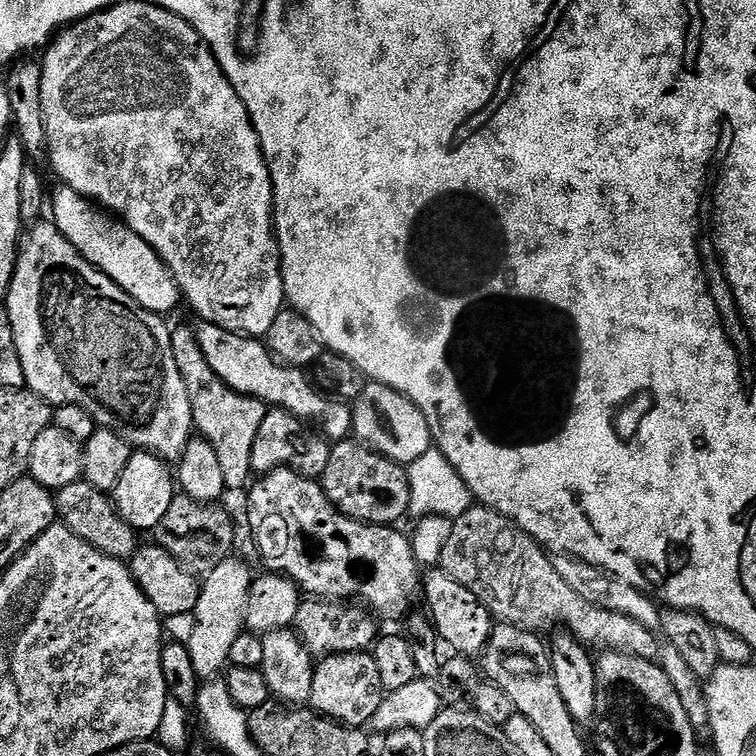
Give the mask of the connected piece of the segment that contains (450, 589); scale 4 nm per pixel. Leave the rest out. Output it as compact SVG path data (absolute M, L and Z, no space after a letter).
M432 566L423 573L422 596L428 599L426 612L432 619L439 639L445 645L448 643L453 653L476 658L484 652L491 640L494 617L466 586L462 586L458 579L452 578L441 566Z

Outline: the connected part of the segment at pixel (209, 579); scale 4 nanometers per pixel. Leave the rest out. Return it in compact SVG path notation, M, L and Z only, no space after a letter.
M236 559L222 561L203 577L200 586L200 597L195 610L196 625L193 637L188 640L187 645L190 658L194 658L196 675L204 682L219 677L229 667L230 646L234 646L238 634L246 628L244 619L248 610L254 572Z

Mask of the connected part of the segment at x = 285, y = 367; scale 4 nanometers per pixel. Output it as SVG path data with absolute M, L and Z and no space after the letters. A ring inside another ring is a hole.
M201 323L199 327L195 329L196 340L202 346L208 365L218 374L218 378L222 378L225 386L244 396L263 400L269 406L293 412L300 420L315 426L320 435L329 441L346 440L353 435L353 405L325 394L313 383L305 369L275 359L263 339L231 332L217 324Z

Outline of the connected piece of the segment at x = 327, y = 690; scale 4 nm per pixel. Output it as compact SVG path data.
M371 651L339 652L325 656L317 663L310 707L312 711L339 720L341 724L364 726L371 722L374 714L378 714L378 706L382 706L385 695L382 674Z

